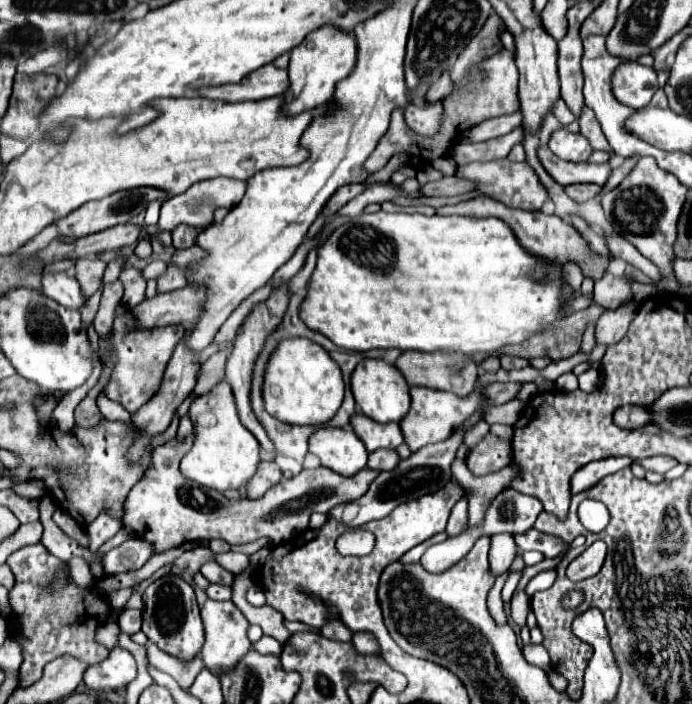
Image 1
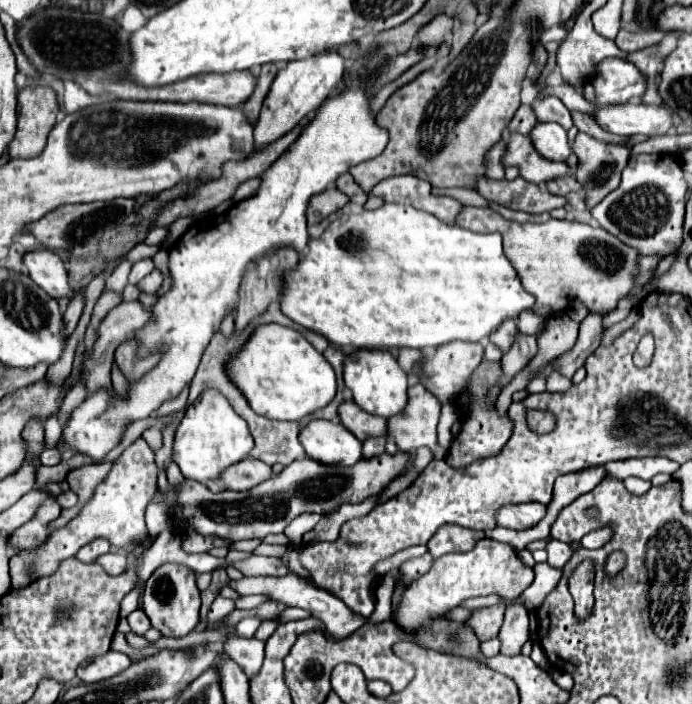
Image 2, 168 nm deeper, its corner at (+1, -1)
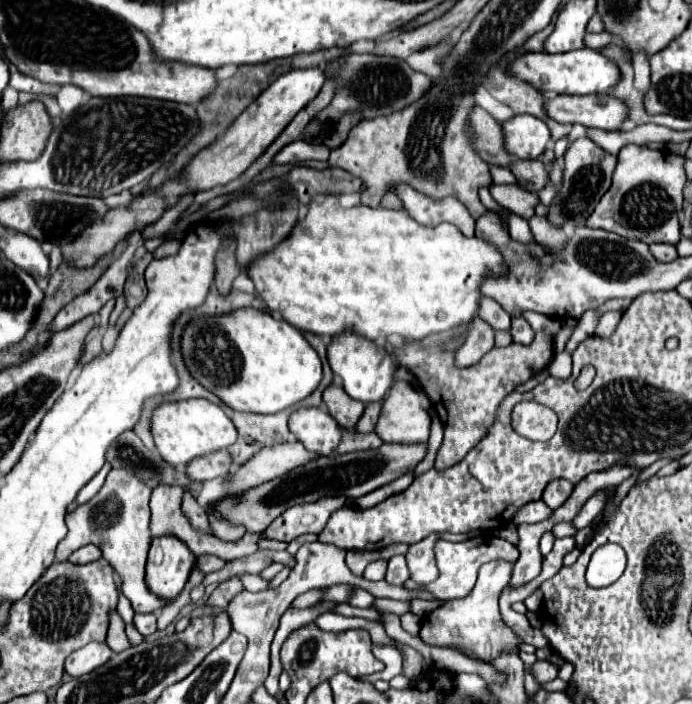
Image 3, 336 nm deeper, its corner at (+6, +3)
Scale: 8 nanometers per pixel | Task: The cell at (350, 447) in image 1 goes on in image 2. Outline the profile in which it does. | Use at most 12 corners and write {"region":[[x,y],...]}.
{"region":[[311,420],[299,442],[321,464],[355,466],[361,442],[339,422]]}

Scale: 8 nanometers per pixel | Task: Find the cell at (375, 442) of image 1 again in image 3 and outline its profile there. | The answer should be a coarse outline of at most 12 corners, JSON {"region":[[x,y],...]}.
{"region":[[338,382],[322,392],[330,416],[354,428],[364,402],[350,398]]}

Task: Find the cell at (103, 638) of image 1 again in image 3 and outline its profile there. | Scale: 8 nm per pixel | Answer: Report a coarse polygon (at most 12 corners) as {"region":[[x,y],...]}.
{"region":[[110,610],[106,644],[114,652],[130,648],[124,620]]}

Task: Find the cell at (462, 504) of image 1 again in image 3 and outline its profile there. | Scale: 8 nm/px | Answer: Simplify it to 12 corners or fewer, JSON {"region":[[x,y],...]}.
{"region":[[438,536],[412,544],[406,554],[410,578],[426,586],[438,578],[432,550]]}

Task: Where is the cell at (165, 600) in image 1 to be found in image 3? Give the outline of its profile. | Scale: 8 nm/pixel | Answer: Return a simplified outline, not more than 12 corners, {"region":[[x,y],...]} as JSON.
{"region":[[176,536],[152,538],[146,584],[172,602],[196,556]]}

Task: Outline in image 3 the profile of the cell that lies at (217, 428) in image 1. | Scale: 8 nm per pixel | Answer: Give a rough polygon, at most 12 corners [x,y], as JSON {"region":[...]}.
{"region":[[208,400],[162,402],[150,432],[160,456],[186,466],[228,448],[236,428]]}

